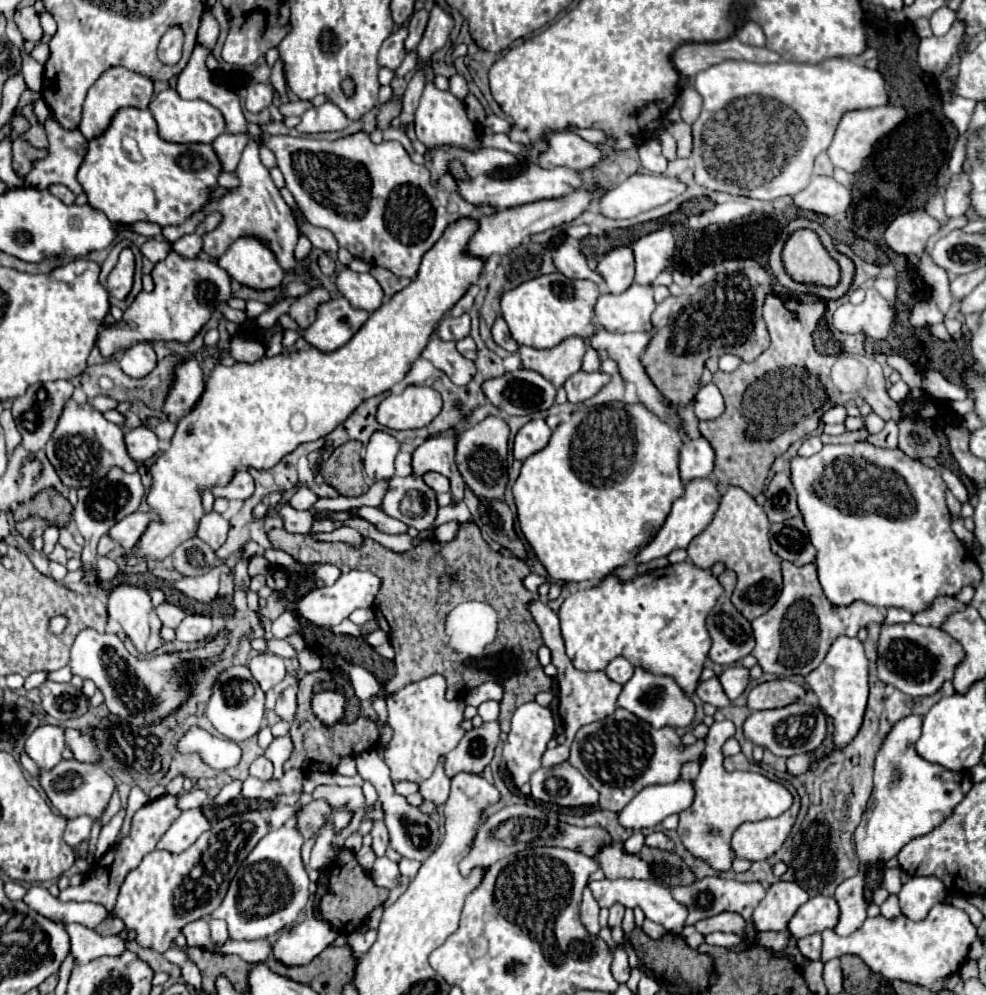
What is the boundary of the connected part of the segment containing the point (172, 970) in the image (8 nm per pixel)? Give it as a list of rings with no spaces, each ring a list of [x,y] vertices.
[[[124,929],[124,931],[120,933],[120,937],[122,937],[126,949],[132,951],[132,953],[136,953],[136,955],[138,955],[142,961],[146,961],[156,973],[158,973],[158,971],[164,971],[164,973],[168,973],[168,975],[180,977],[180,969],[178,969],[174,963],[166,961],[160,953],[154,953],[152,949],[142,949],[136,941],[130,941],[130,939],[128,939],[128,929]]]

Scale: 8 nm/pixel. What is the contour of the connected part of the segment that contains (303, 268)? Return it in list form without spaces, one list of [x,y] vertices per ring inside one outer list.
[[[250,141],[242,153],[242,159],[236,167],[236,173],[240,177],[240,185],[238,189],[232,189],[230,193],[226,193],[226,197],[218,199],[218,201],[210,201],[210,205],[206,205],[206,209],[202,209],[200,213],[194,213],[194,217],[190,217],[190,221],[186,221],[180,227],[164,227],[162,235],[166,241],[174,243],[180,237],[194,233],[198,229],[198,225],[210,215],[210,213],[220,213],[222,221],[216,229],[208,231],[202,235],[204,239],[204,253],[210,255],[212,259],[220,259],[228,247],[240,239],[240,237],[256,237],[258,241],[262,241],[274,255],[278,265],[292,275],[306,275],[310,271],[310,259],[296,259],[294,257],[294,247],[298,241],[298,227],[296,227],[296,219],[290,211],[290,207],[286,205],[286,201],[282,199],[278,187],[274,185],[270,171],[260,163],[258,159],[258,145],[254,141]]]

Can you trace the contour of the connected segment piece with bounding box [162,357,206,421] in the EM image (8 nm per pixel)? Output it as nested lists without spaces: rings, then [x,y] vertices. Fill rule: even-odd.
[[[188,357],[182,365],[178,365],[178,373],[174,377],[172,391],[164,403],[164,415],[172,421],[184,417],[194,409],[206,389],[206,377],[194,357]]]

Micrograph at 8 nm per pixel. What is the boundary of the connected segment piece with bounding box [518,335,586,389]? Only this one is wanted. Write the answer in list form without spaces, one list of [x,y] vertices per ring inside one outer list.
[[[566,337],[552,349],[534,349],[534,347],[520,347],[522,365],[526,369],[542,373],[556,389],[562,383],[580,371],[582,357],[586,353],[586,345],[582,337]]]

